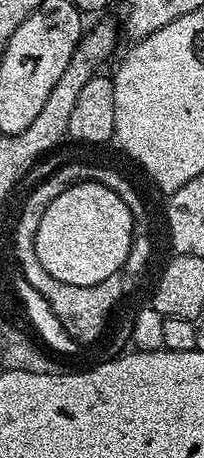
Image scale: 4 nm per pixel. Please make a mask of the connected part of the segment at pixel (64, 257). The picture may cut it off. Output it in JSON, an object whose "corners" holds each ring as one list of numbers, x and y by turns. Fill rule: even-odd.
{"corners":[[82,181,61,191,61,195,45,207,36,233,37,259,41,259,41,267,45,267,53,279,89,287,122,270,134,239,135,224,130,204,101,183]]}

